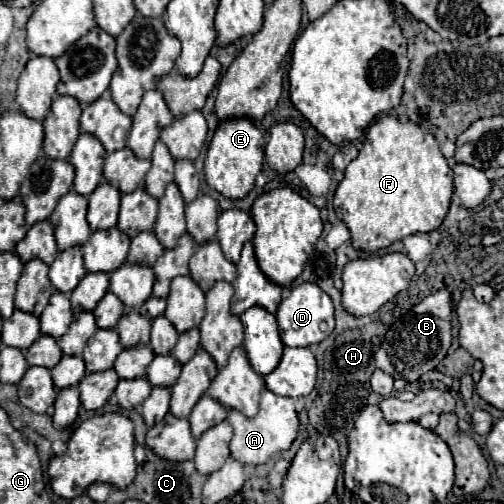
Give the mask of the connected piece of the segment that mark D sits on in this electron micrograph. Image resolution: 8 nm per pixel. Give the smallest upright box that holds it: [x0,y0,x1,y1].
[276,282,334,346]

